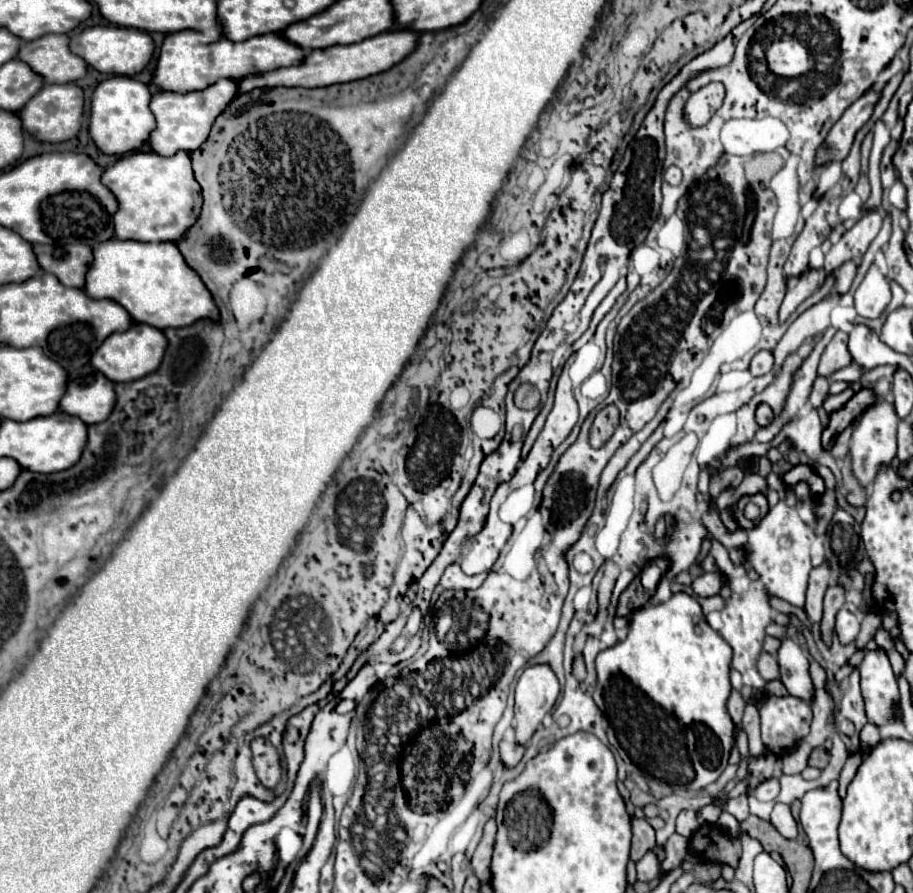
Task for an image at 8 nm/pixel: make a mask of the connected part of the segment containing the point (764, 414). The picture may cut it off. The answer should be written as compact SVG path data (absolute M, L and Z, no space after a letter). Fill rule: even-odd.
M761 403L761 405L757 407L757 423L759 423L761 427L765 427L765 425L771 423L771 419L773 419L771 407L769 407L767 403Z

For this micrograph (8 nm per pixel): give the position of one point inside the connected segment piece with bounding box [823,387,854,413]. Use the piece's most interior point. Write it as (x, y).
(832, 402)

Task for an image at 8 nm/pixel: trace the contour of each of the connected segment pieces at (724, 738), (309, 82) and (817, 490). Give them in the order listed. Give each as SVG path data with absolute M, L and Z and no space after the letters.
M679 591L665 603L649 603L633 611L627 639L597 655L597 687L593 699L615 731L617 743L613 747L617 753L637 765L641 773L655 783L685 791L699 791L715 783L729 765L737 737L737 725L727 713L731 693L729 669L731 647L709 627L695 597Z
M391 29L385 33L379 33L375 37L363 39L353 45L333 45L321 51L311 51L305 55L301 65L291 65L275 71L265 71L265 73L253 73L237 81L237 93L249 93L253 89L263 89L263 87L329 87L335 83L349 83L355 79L363 79L369 75L377 75L405 59L417 43L419 33L405 31L405 29Z
M801 463L795 465L791 471L787 471L783 475L783 481L787 481L787 485L795 485L799 481L805 481L811 487L811 495L815 499L819 499L825 493L825 483L813 465L801 465Z

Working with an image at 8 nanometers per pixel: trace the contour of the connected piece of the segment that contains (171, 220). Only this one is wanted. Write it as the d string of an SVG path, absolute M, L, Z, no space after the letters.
M135 151L133 155L123 155L115 165L107 167L101 175L103 185L115 195L119 209L113 215L115 237L117 239L135 239L135 241L177 241L185 231L195 223L197 211L201 209L201 187L193 177L189 153L179 151L173 157L161 157L157 153L141 153Z

